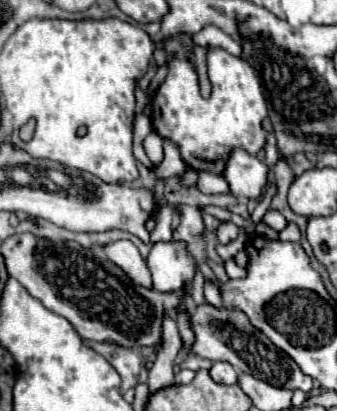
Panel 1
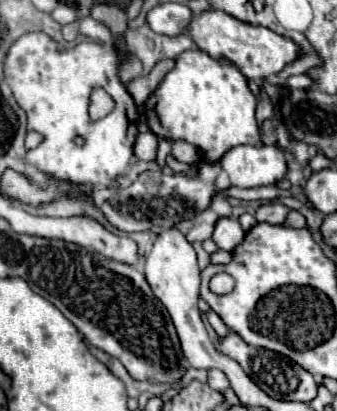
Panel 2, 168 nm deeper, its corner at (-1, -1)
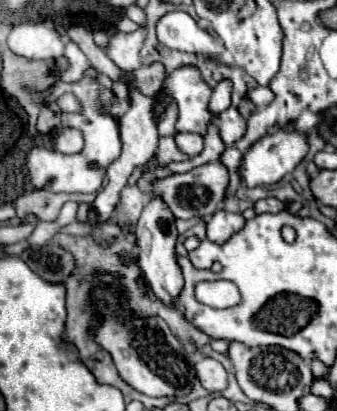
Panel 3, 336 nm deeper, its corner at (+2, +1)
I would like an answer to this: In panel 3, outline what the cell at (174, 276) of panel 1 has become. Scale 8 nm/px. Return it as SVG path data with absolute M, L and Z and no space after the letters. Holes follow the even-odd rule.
M152 198L144 210L142 216L138 218L138 228L136 228L136 252L138 252L138 266L150 286L150 290L154 292L154 296L158 300L162 300L162 304L172 306L172 300L176 296L180 296L180 288L184 288L184 276L182 276L182 268L176 260L176 240L178 240L178 232L176 232L176 224L174 224L174 216L172 212L166 208L166 204L160 198Z

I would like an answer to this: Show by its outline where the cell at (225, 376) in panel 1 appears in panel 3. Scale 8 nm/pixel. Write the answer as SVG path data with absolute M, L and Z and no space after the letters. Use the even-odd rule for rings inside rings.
M202 358L196 364L196 374L208 392L220 392L226 388L226 370L218 360Z

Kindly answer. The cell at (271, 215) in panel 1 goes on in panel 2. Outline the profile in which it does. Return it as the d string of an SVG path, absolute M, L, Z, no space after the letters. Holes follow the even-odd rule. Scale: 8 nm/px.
M267 202L257 208L257 222L271 222L271 224L283 224L289 214L289 208L281 202Z

